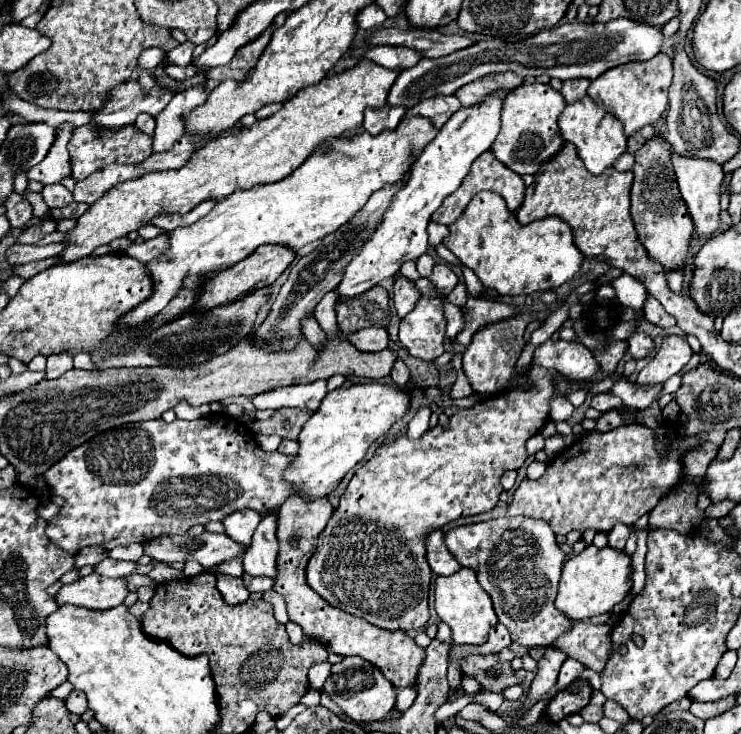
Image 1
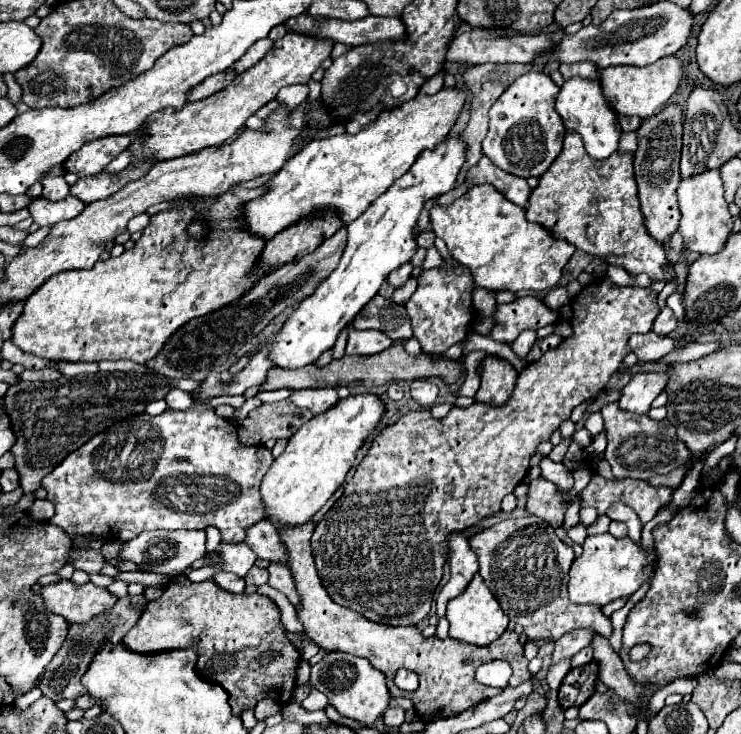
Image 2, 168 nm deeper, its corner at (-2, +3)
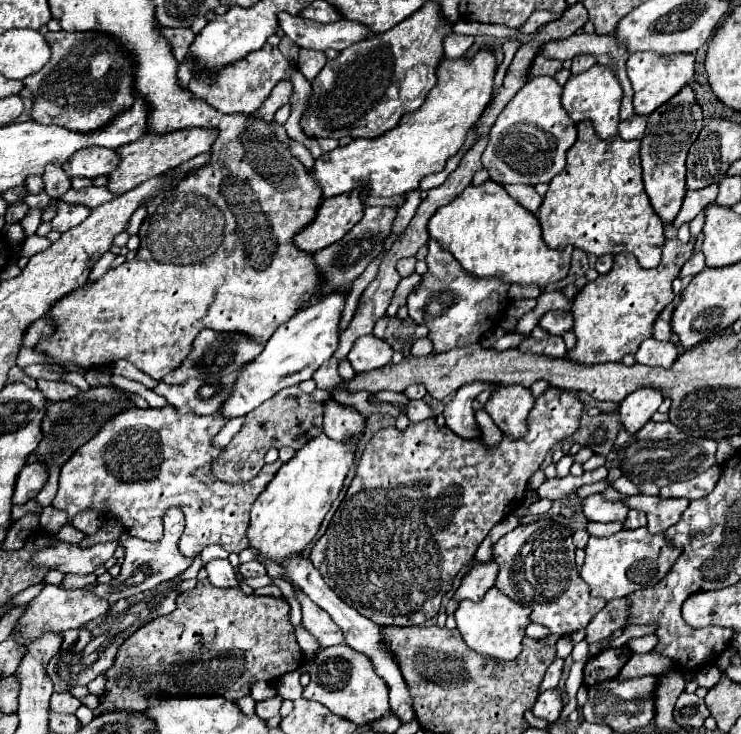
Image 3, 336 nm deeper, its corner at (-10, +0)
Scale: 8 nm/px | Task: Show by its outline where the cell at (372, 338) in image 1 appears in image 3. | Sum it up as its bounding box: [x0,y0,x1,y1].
[348,333,394,373]

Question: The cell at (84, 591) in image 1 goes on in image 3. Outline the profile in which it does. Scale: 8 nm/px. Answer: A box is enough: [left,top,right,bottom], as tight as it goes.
[16,585,110,639]

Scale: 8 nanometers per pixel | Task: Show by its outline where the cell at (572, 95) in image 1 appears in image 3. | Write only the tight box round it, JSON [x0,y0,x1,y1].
[570,55,596,73]

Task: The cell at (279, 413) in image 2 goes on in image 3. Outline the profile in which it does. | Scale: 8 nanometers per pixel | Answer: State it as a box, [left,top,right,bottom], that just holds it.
[212,387,322,483]

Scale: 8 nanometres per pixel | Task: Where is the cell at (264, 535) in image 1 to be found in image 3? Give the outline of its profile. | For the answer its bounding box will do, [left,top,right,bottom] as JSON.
[294,589,344,647]

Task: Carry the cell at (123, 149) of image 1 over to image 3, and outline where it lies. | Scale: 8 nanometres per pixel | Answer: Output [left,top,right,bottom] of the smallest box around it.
[64,147,120,179]

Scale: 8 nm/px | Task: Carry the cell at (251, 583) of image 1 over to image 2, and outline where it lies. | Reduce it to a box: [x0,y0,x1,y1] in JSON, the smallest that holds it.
[246,566,268,586]

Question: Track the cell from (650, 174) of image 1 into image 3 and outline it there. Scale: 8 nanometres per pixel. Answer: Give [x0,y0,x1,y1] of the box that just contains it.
[640,85,704,223]

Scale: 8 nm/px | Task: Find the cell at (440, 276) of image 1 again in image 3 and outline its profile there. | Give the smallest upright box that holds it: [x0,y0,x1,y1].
[386,272,422,316]

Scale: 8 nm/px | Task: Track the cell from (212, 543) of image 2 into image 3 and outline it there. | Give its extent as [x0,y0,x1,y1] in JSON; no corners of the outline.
[206,559,240,587]

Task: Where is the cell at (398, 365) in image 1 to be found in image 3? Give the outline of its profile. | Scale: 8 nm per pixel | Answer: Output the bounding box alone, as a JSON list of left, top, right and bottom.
[404,399,432,423]

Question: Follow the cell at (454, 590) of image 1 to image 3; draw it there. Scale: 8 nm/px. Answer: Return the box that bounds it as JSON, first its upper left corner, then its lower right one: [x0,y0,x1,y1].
[454,587,530,659]

